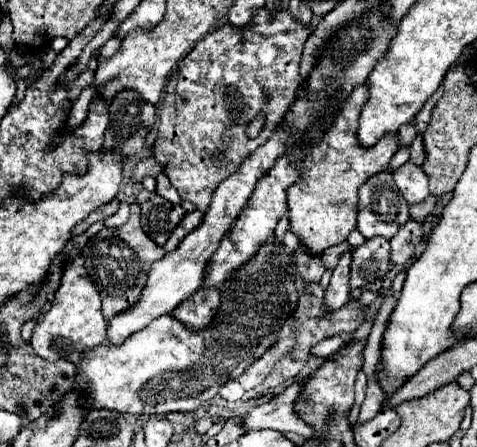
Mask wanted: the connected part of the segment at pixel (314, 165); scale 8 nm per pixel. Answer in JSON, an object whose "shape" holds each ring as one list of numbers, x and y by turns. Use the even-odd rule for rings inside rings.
{"shape":[[364,85,356,87,352,95,340,105,336,121,324,133,324,139,310,147,302,167,300,179,288,189,288,219,290,231,298,235,300,245,314,257,322,255,324,249,344,243,350,231,356,229,356,207,358,207,358,189,366,183,368,177,386,171,392,155,398,151,398,137,380,139,368,151,356,147,356,115,364,105]]}

